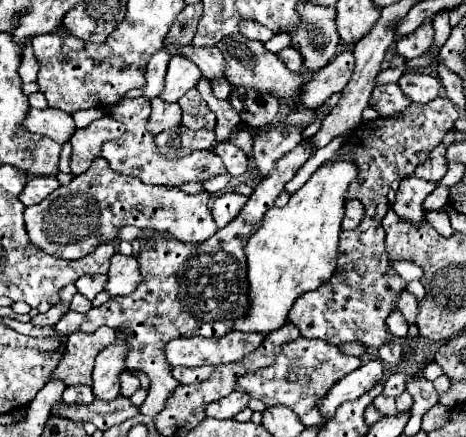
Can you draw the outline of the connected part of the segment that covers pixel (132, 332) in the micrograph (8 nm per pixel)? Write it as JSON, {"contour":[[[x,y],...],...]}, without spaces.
{"contour":[[[303,139],[295,149],[285,153],[277,165],[275,171],[269,173],[259,181],[259,185],[253,189],[253,195],[249,197],[243,211],[219,229],[211,239],[199,243],[199,245],[187,245],[183,241],[177,241],[173,237],[153,233],[149,239],[153,239],[151,245],[143,245],[141,255],[137,257],[141,265],[143,281],[137,285],[137,289],[125,297],[113,297],[103,307],[93,307],[87,313],[75,313],[69,311],[57,325],[55,331],[61,337],[67,337],[75,331],[83,333],[95,333],[99,327],[107,325],[115,329],[121,337],[127,337],[127,369],[129,371],[143,371],[151,379],[151,389],[141,405],[141,413],[155,417],[171,391],[179,385],[171,377],[171,369],[165,361],[163,347],[177,337],[213,337],[219,339],[227,335],[233,327],[233,321],[243,317],[249,307],[247,297],[247,261],[245,261],[245,243],[255,229],[259,229],[259,221],[263,221],[263,215],[267,209],[273,207],[277,195],[283,191],[285,183],[297,173],[297,169],[315,153],[315,147],[309,143],[309,139]]]}

